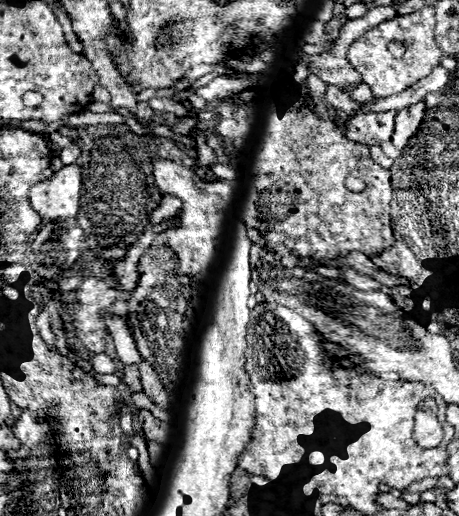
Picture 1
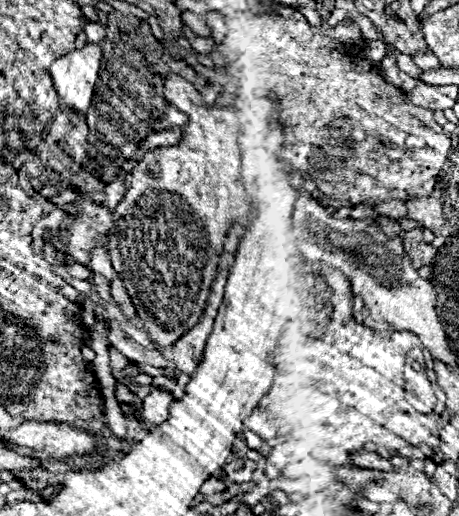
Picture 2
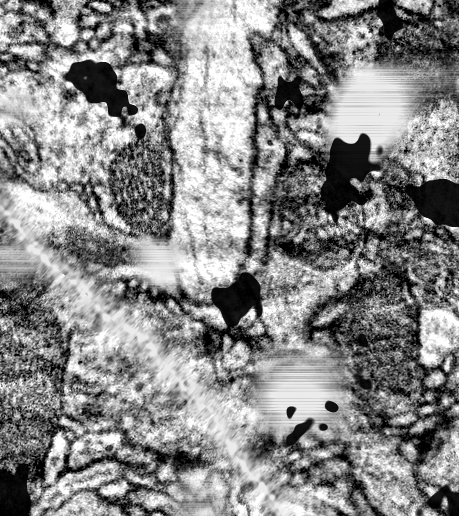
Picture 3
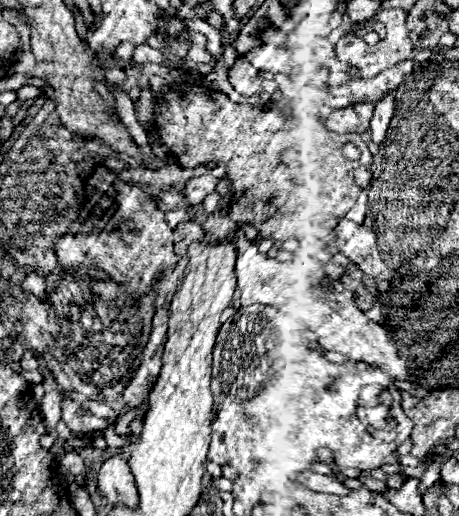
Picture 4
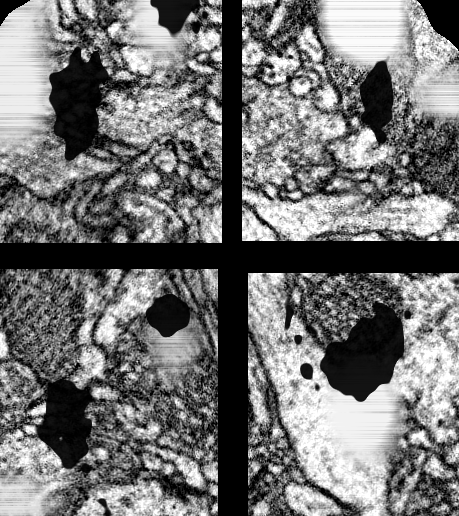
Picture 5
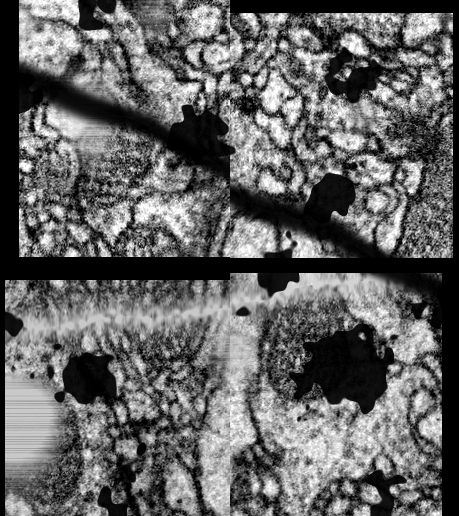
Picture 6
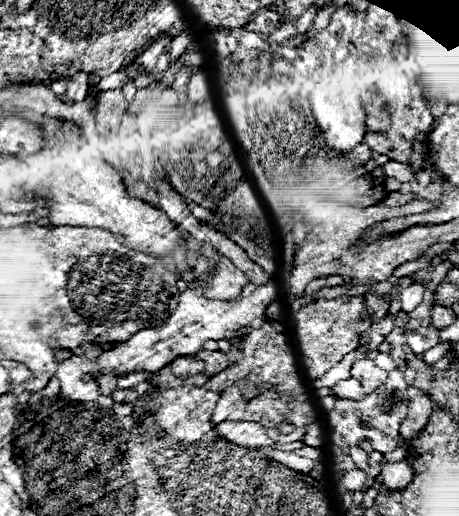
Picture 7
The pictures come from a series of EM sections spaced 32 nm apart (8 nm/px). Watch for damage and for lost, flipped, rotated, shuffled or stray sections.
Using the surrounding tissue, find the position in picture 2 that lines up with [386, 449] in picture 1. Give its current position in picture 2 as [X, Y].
[379, 406]

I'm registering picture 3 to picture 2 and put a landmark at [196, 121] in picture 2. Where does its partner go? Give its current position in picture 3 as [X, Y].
[306, 335]

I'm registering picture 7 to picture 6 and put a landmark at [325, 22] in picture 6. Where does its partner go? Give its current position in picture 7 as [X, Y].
[428, 450]

